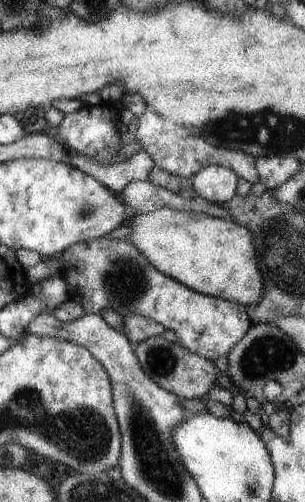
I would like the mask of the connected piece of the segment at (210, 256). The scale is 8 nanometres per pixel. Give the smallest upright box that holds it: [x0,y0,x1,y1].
[127,207,264,306]

